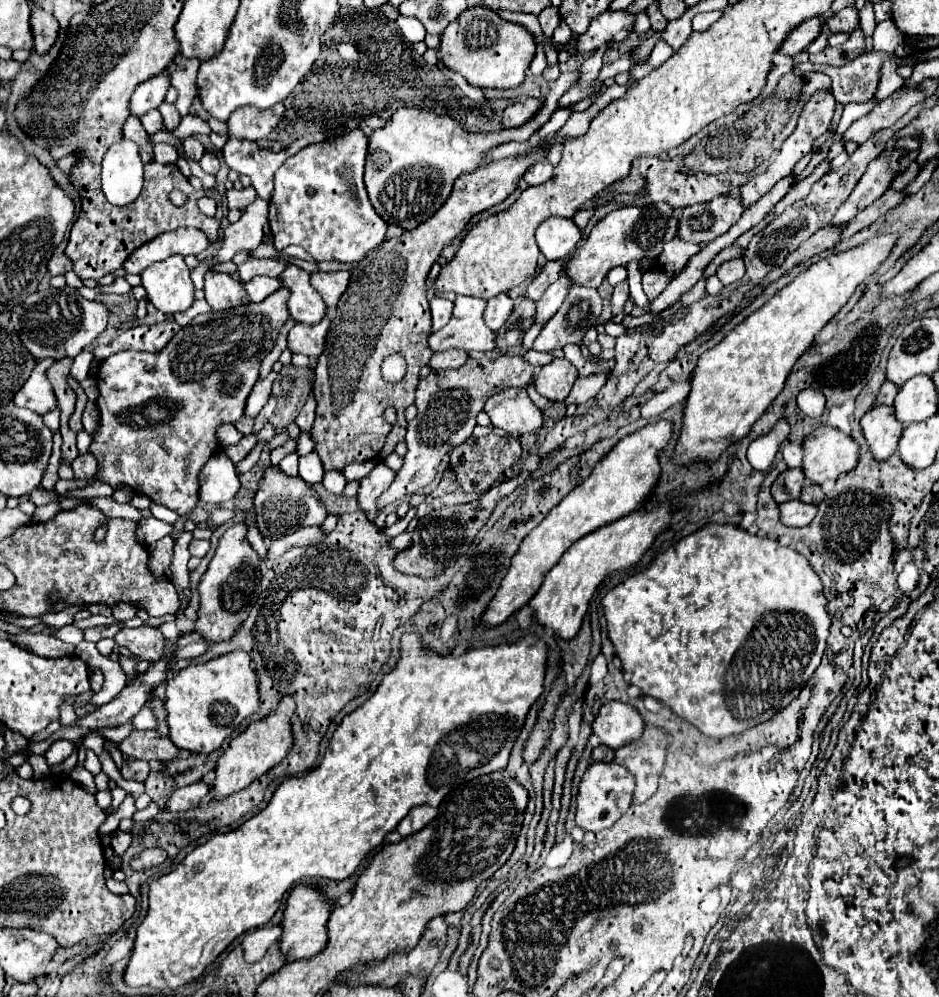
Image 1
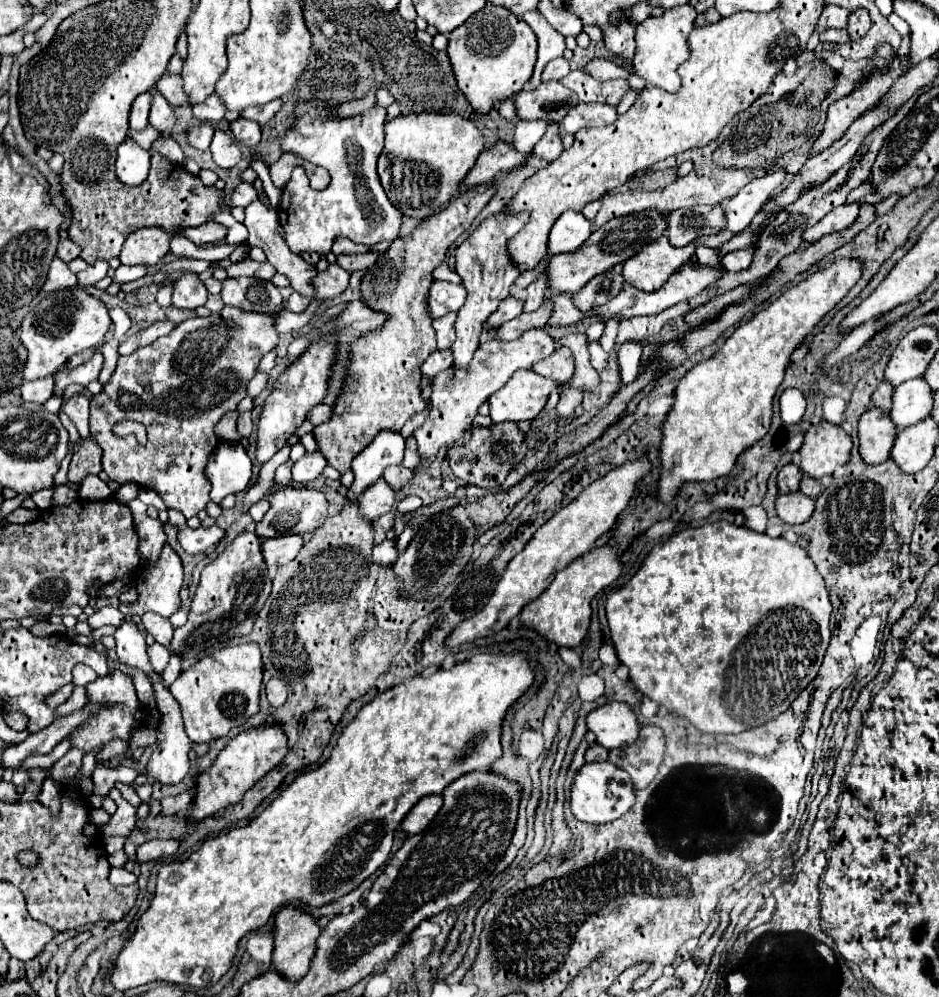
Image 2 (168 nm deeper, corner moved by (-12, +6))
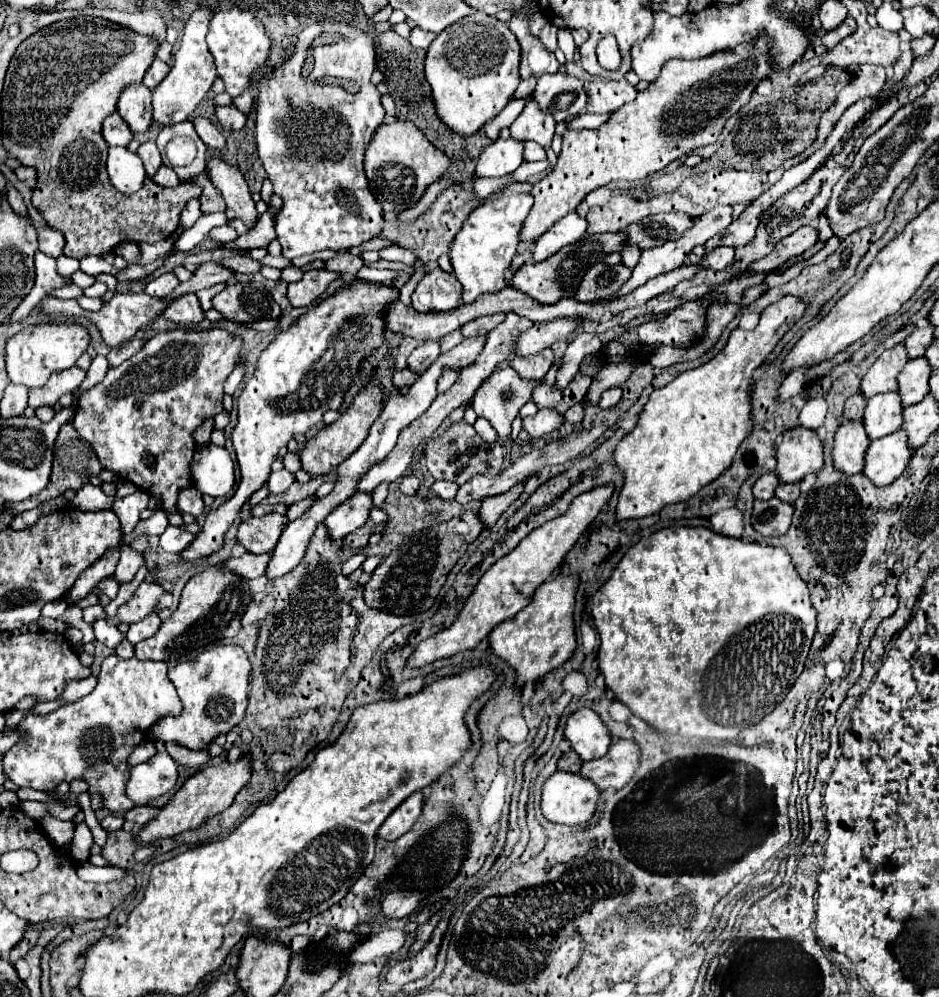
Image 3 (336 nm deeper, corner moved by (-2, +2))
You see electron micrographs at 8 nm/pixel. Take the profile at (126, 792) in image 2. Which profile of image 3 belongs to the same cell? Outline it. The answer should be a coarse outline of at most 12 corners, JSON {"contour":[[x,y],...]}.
{"contour":[[143,740],[128,757],[133,767],[156,753],[154,743]]}

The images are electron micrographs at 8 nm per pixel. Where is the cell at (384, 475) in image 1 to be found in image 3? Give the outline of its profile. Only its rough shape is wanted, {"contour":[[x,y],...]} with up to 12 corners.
{"contour":[[354,494],[324,518],[328,536],[342,540],[362,528],[370,494]]}

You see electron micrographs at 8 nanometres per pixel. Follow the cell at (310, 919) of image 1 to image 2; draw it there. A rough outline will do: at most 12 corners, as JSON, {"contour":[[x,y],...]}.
{"contour":[[284,906],[274,924],[272,966],[288,980],[310,970],[318,920]]}

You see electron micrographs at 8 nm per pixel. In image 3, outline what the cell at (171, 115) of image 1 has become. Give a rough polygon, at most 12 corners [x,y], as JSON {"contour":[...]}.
{"contour":[[154,58],[144,82],[150,90],[162,82],[170,66]]}

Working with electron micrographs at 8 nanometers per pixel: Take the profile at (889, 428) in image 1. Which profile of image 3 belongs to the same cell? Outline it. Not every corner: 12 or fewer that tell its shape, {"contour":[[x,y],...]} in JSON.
{"contour":[[862,422],[834,434],[834,468],[856,474],[864,468],[868,436]]}

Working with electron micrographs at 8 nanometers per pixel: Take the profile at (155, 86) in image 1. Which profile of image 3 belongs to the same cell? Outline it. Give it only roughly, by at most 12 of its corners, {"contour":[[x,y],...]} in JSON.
{"contour":[[114,112],[102,124],[110,148],[128,146],[132,132]]}

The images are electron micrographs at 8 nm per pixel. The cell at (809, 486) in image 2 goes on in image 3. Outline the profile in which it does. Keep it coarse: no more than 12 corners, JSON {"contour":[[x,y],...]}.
{"contour":[[780,484],[774,492],[782,502],[800,496],[798,484]]}

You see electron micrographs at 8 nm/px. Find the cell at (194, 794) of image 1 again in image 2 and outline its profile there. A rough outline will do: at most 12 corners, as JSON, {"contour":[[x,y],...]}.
{"contour":[[192,792],[162,798],[162,814],[188,812],[194,804]]}

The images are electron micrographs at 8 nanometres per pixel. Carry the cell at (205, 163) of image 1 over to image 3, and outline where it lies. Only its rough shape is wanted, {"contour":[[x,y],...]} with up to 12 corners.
{"contour":[[196,116],[200,140],[212,150],[226,146],[222,132],[208,118]]}

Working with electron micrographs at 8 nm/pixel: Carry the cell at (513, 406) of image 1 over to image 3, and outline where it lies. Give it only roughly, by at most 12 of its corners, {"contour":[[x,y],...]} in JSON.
{"contour":[[500,366],[476,390],[470,406],[510,436],[534,380]]}

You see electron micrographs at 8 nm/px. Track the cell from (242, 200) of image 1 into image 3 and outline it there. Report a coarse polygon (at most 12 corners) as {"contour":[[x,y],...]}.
{"contour":[[204,172],[198,176],[202,186],[202,214],[224,212],[224,200],[212,190]]}

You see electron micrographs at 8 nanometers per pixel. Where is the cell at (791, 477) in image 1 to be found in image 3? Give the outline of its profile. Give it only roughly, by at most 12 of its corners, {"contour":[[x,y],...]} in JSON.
{"contour":[[766,472],[752,486],[758,500],[772,498],[780,480]]}

